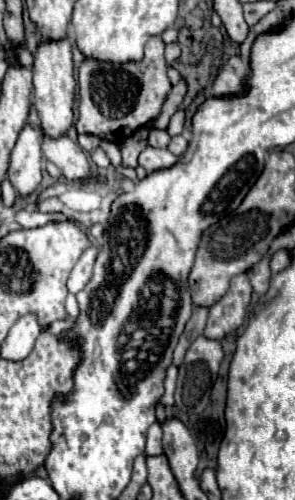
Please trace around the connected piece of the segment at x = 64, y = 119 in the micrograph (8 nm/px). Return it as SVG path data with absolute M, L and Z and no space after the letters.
M67 39L39 43L39 49L35 55L35 65L33 65L33 87L35 87L33 107L37 109L43 131L49 137L63 135L73 121L73 109L71 107L73 107L73 93L75 93L71 45Z

